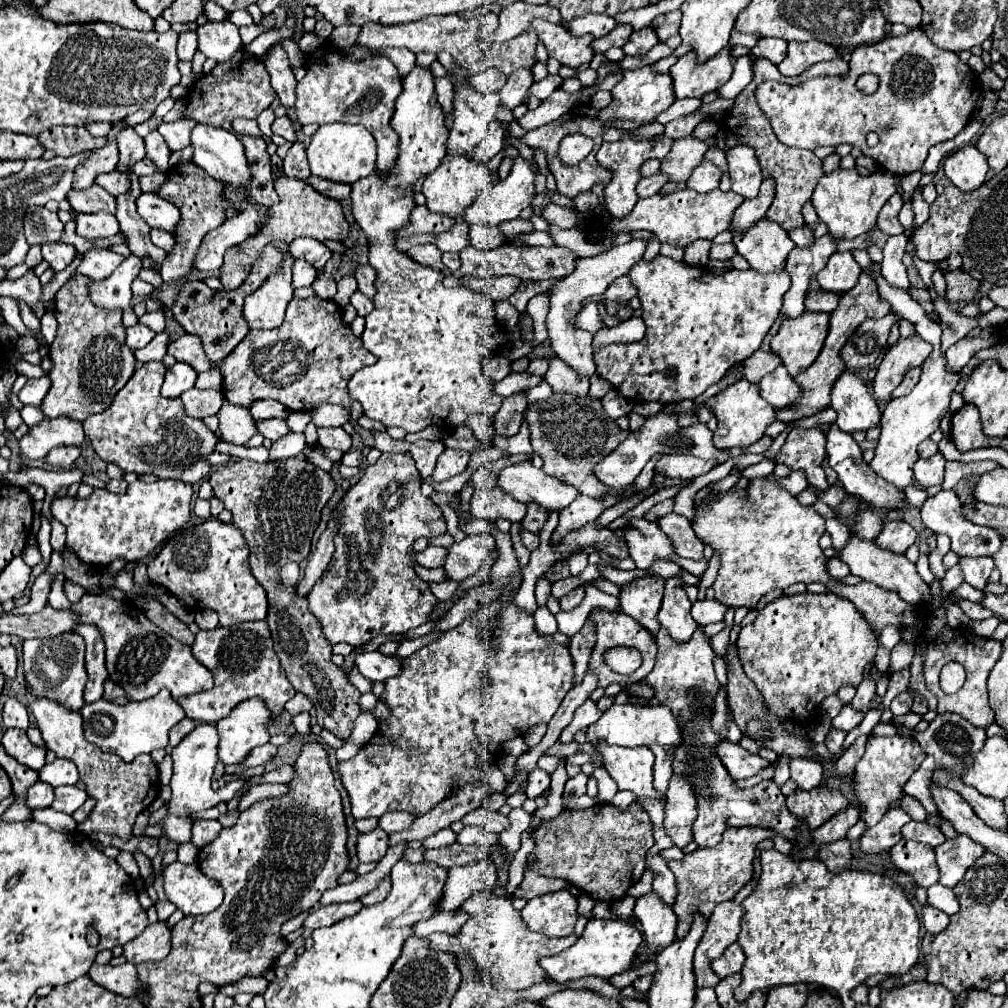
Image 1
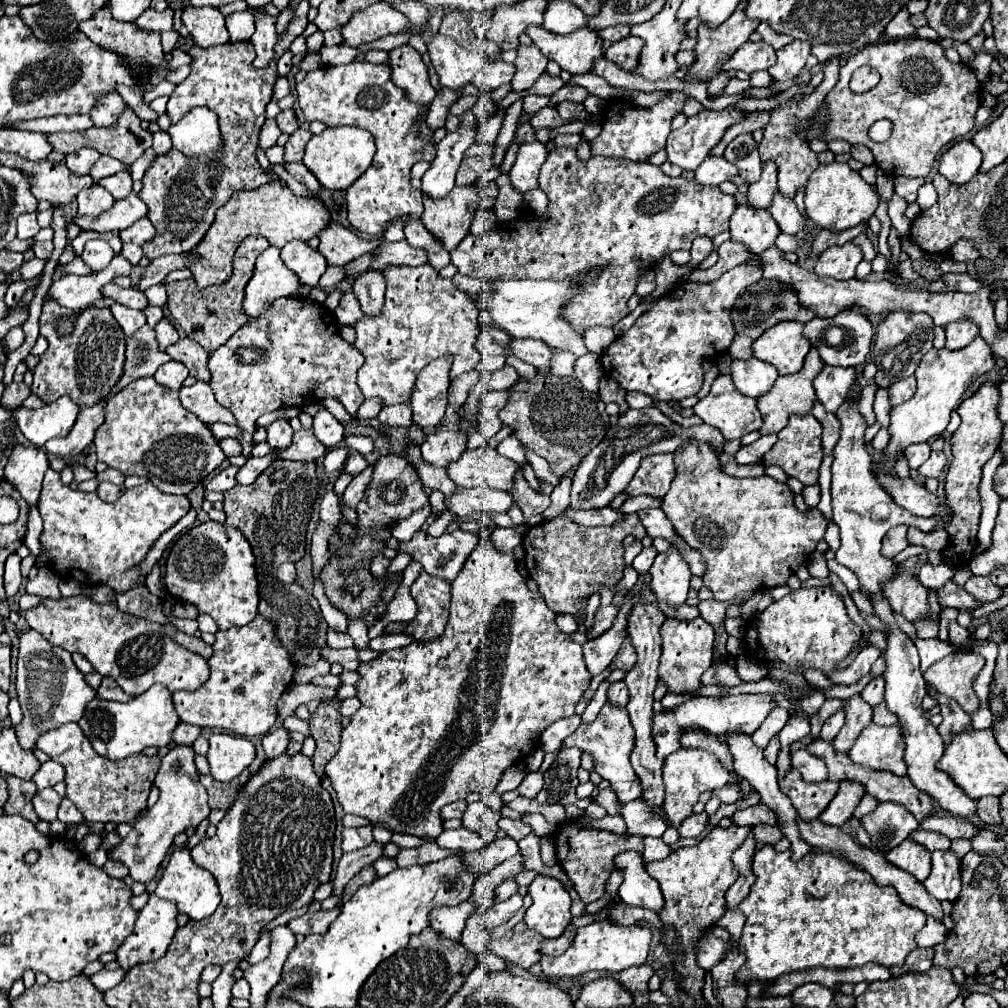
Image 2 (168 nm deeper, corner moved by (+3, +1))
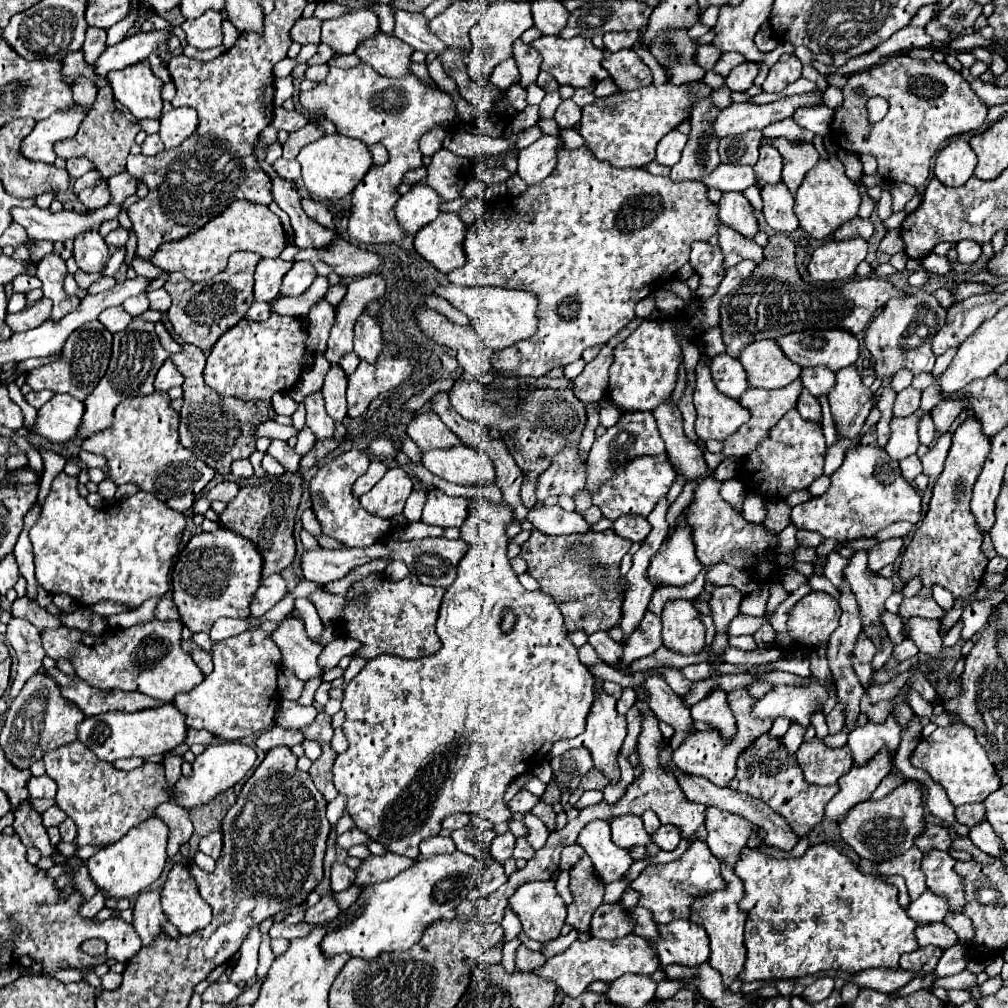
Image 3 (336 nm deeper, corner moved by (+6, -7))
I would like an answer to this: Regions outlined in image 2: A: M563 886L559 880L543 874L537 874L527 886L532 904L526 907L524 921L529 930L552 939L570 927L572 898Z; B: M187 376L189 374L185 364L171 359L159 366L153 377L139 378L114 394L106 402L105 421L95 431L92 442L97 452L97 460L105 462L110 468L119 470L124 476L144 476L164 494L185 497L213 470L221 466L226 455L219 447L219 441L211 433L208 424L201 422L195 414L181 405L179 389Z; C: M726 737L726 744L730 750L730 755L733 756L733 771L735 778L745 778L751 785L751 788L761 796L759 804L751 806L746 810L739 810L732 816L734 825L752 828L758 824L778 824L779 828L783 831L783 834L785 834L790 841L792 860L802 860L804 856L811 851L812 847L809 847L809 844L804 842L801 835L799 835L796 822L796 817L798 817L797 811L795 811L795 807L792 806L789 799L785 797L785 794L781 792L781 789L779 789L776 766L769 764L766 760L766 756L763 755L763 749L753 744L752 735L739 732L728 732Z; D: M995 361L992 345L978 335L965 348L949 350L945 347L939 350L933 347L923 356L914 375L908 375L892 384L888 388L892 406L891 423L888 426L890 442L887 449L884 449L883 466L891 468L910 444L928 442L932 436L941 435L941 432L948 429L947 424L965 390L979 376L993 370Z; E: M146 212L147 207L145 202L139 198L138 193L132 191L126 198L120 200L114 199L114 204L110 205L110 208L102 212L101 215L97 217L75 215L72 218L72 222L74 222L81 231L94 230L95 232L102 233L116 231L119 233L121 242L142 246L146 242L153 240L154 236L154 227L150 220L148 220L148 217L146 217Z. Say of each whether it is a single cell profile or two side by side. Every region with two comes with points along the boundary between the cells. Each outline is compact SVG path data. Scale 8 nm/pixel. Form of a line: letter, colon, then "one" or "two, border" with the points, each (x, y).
A: one
B: two, border (152, 378), (165, 387), (178, 391)
C: two, border (760, 803), (764, 803), (775, 814), (778, 823)
D: two, border (914, 374), (916, 385), (914, 393), (906, 401), (892, 407)
E: two, border (146, 217), (140, 217), (118, 232)

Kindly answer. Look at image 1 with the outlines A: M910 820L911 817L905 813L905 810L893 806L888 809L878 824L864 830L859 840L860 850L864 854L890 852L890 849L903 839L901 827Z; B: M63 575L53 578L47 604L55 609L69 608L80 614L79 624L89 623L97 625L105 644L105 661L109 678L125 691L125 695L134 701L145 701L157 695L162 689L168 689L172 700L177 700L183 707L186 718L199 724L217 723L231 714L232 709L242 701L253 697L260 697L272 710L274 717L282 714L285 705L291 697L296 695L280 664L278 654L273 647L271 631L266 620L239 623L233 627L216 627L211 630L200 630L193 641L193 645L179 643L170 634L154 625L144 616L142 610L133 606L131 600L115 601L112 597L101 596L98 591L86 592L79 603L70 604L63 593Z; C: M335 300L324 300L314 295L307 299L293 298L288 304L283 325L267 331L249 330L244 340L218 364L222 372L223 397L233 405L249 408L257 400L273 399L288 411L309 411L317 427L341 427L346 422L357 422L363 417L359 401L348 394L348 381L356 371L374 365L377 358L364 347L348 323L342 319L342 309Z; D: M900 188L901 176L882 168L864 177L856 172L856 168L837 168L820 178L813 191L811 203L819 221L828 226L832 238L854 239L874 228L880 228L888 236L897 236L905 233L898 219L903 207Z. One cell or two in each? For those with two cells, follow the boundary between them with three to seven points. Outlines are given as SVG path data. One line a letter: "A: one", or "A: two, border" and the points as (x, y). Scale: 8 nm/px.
A: one
B: two, border (191, 646), (192, 655), (212, 673), (213, 685), (207, 691), (187, 694), (177, 700)
C: two, border (311, 412), (321, 404), (337, 404), (341, 405), (348, 412), (351, 421)
D: two, border (899, 191), (879, 210), (876, 222), (877, 227)

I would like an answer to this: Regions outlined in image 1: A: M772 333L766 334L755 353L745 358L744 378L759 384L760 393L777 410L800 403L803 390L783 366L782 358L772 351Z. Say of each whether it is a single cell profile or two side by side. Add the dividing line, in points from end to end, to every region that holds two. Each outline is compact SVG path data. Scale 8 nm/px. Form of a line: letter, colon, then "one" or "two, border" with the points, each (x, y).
A: two, border (782, 366), (776, 367), (759, 383)

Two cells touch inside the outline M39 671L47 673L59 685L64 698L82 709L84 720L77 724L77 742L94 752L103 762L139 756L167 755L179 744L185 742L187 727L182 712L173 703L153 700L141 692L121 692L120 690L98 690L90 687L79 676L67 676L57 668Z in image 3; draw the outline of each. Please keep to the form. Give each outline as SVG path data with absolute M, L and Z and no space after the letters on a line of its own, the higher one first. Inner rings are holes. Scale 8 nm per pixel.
M57 668L39 671L47 673L59 685L64 698L82 709L85 717L102 715L111 711L137 712L147 708L156 708L165 702L153 700L141 692L121 692L120 690L98 690L90 687L79 676L67 676Z
M164 703L156 708L137 712L106 712L84 717L84 720L77 724L77 742L91 749L99 760L111 763L133 756L146 759L154 754L167 755L167 752L185 742L186 736L185 718L173 703Z

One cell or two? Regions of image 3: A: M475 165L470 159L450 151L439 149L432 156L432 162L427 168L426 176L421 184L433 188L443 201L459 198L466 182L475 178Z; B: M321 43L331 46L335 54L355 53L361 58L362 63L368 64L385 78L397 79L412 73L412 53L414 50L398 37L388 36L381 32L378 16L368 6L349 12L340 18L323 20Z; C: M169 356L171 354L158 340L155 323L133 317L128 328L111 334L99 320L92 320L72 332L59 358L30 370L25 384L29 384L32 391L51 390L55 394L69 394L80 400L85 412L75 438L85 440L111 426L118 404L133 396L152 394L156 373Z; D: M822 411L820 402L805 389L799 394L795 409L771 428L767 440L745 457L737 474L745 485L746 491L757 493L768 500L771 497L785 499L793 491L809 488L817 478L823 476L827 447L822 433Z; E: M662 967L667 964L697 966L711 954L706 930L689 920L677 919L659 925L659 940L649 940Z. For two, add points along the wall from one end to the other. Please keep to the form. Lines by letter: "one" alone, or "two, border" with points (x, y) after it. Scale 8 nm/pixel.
A: one
B: two, border (380, 31), (365, 39), (355, 49), (355, 52)
C: two, border (113, 334), (110, 358), (106, 371), (83, 402)
D: two, border (795, 408), (804, 419), (809, 419), (819, 424)
E: one

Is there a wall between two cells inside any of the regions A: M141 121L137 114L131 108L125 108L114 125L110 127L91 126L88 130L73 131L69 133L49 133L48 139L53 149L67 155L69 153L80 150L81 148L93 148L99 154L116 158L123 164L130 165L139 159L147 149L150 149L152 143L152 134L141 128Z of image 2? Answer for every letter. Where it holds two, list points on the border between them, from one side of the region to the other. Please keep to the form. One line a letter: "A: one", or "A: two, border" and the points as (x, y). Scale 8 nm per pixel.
A: one

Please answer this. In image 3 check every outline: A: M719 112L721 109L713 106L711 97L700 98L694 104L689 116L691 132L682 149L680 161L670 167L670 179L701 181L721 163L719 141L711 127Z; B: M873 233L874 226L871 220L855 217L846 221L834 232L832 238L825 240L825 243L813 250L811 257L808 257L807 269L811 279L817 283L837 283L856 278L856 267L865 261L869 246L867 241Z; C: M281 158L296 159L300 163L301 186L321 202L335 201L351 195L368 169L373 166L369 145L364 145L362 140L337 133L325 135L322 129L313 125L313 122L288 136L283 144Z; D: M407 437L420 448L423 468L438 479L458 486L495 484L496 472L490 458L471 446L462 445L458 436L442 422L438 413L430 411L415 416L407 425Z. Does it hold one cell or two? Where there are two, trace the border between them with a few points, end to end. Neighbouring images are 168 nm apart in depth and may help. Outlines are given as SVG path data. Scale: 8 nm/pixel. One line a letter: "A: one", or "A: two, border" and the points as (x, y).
A: one
B: two, border (831, 238), (840, 240), (858, 236), (866, 241)
C: two, border (324, 135), (308, 143), (295, 158)
D: two, border (461, 445), (455, 445), (446, 449), (429, 449), (422, 453)

